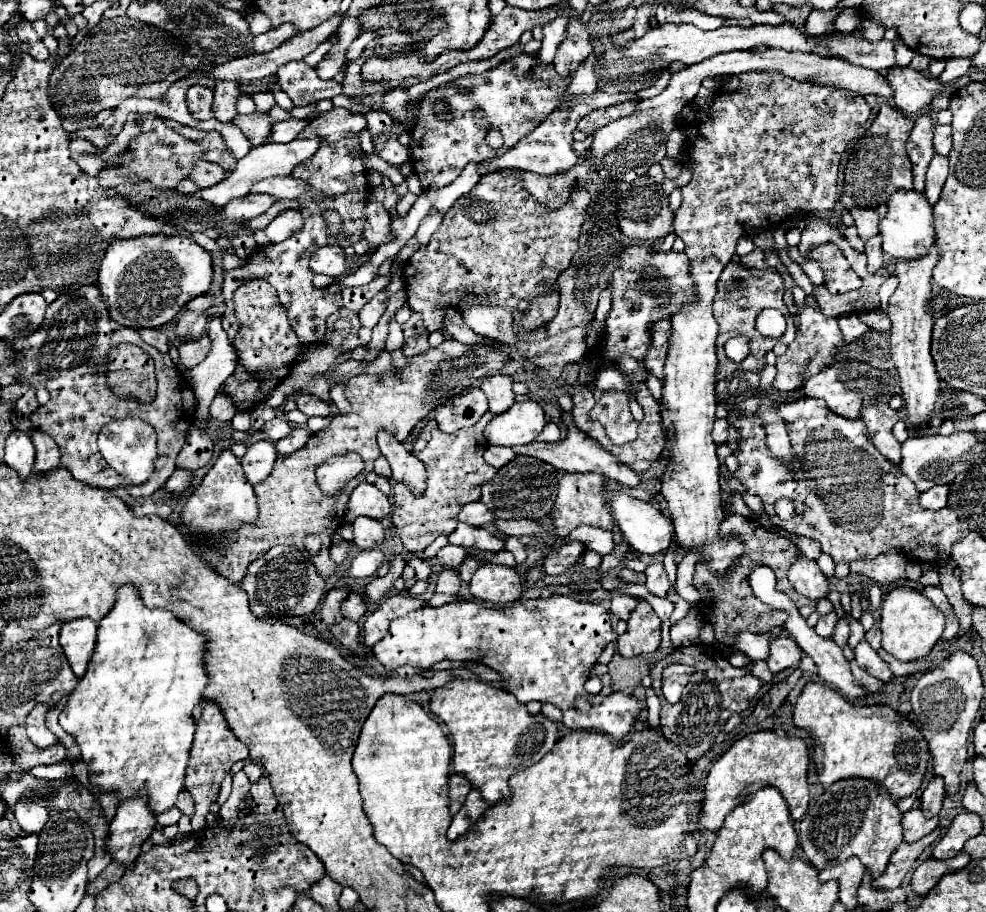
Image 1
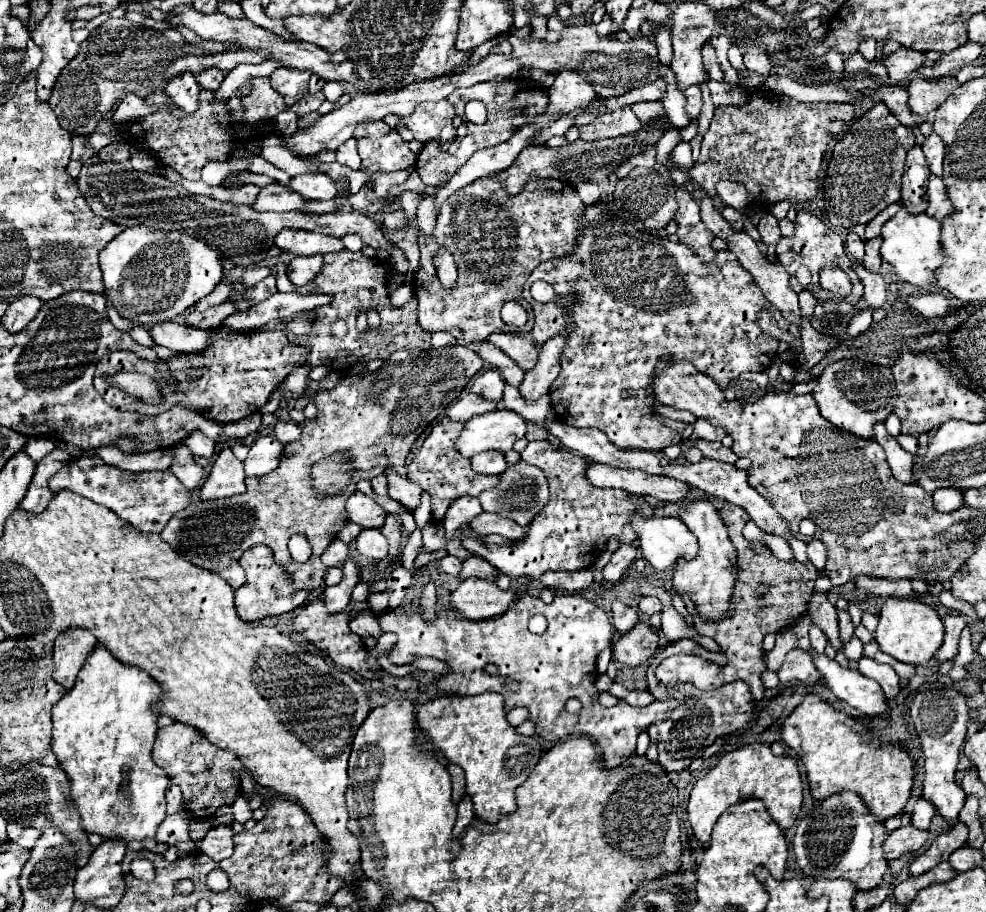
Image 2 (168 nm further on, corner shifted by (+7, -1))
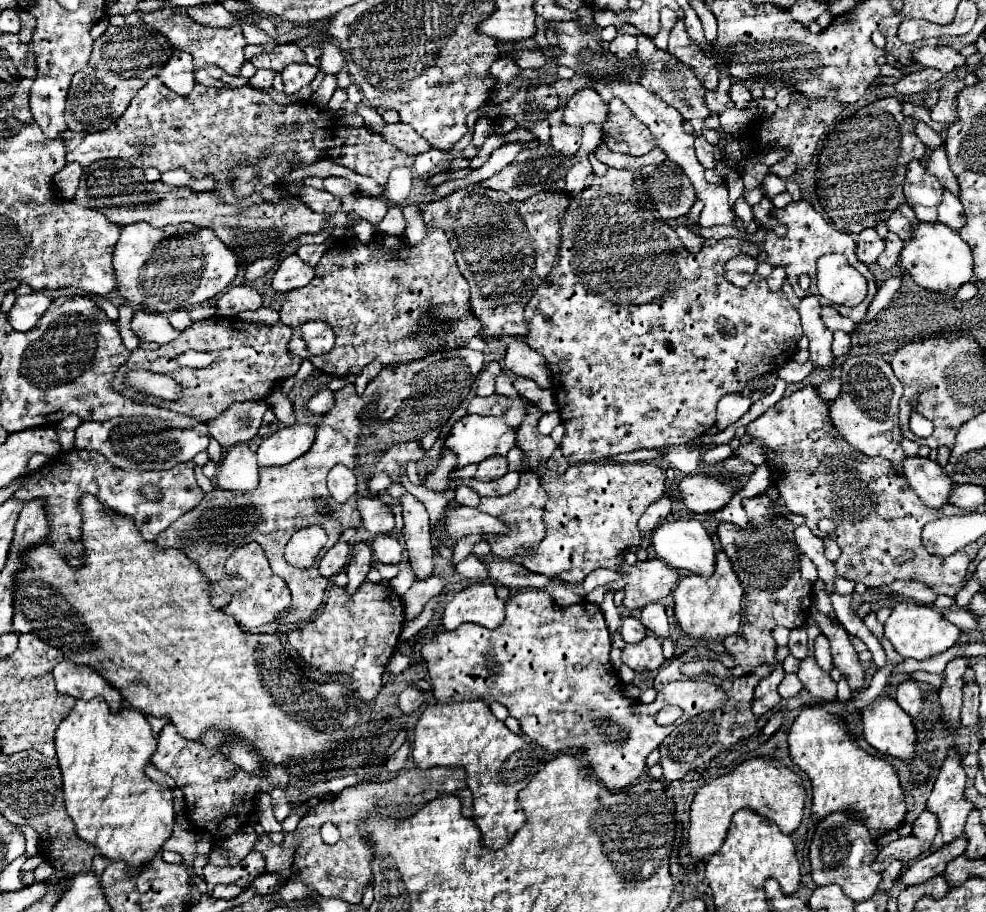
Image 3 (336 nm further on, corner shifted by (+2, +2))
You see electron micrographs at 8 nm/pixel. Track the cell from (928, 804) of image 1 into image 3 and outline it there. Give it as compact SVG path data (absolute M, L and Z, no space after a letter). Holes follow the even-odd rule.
M923 811L923 813L917 817L917 821L913 823L913 833L915 833L919 839L925 839L925 841L933 841L937 829L939 829L937 817L935 817L931 811Z

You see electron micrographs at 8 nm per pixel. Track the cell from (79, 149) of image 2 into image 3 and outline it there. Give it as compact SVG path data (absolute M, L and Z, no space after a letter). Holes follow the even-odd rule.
M159 77L149 79L149 83L135 95L127 111L113 121L109 129L95 133L77 133L67 129L63 139L67 143L67 163L77 161L81 167L87 167L99 159L123 157L139 169L157 167L161 173L183 167L197 179L207 175L215 177L219 189L227 181L233 165L241 159L257 161L263 157L265 169L271 171L271 185L283 181L283 177L293 169L289 159L279 159L283 153L291 153L291 157L299 155L303 165L329 157L359 175L375 179L381 187L387 185L389 173L395 167L411 169L415 165L415 155L399 151L369 129L351 129L351 133L347 133L347 127L341 125L333 129L333 115L311 103L279 105L265 91L249 85L221 89L195 85L187 97L181 97L169 91ZM165 99L169 101L165 103ZM221 99L231 99L231 107Z

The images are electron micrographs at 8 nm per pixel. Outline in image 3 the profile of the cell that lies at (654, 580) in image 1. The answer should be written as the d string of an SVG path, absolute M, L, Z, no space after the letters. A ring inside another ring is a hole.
M653 603L649 607L641 609L641 623L653 631L659 639L669 637L669 623L667 623L667 615L665 615L665 607L659 603Z

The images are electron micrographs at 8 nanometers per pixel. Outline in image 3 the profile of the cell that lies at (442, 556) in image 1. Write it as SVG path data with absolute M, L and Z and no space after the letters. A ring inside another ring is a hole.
M467 555L463 561L459 561L455 565L455 571L467 579L473 579L473 581L485 581L487 579L485 563L481 559L477 559L475 555Z

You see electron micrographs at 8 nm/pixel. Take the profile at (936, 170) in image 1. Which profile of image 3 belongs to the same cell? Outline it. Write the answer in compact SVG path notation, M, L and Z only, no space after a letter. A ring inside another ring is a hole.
M951 191L943 193L943 201L939 205L939 221L953 227L953 229L961 229L965 225L963 205L961 205L959 197L953 195Z

